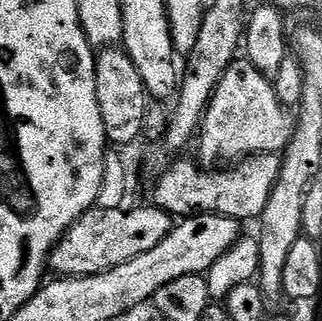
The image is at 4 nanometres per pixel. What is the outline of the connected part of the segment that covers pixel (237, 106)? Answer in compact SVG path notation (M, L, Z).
M233 60L213 90L198 127L199 161L204 164L235 164L251 154L283 151L293 129L293 115L289 107L278 100L269 75L258 72L250 61Z

